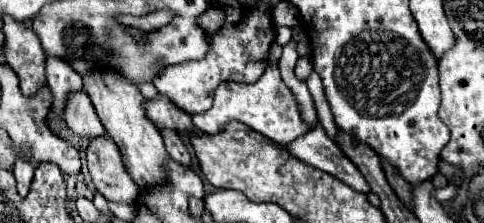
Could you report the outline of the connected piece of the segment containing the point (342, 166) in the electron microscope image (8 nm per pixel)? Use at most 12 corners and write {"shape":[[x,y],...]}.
{"shape":[[320,123],[292,141],[300,161],[368,195],[364,175]]}

